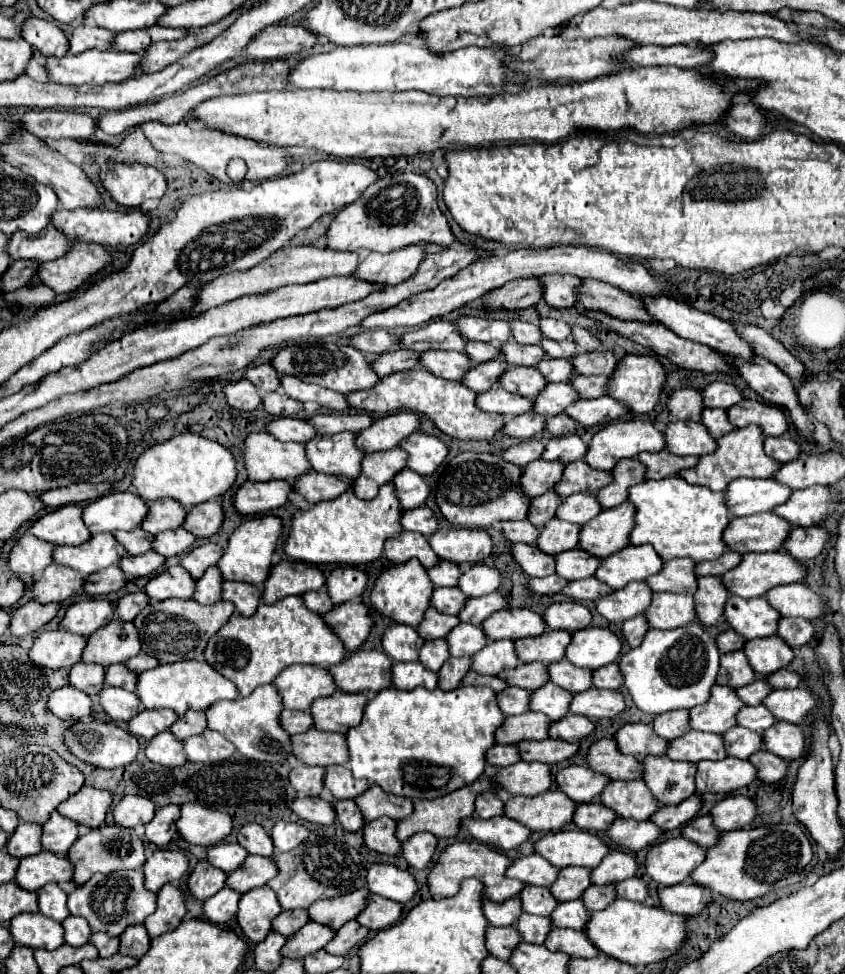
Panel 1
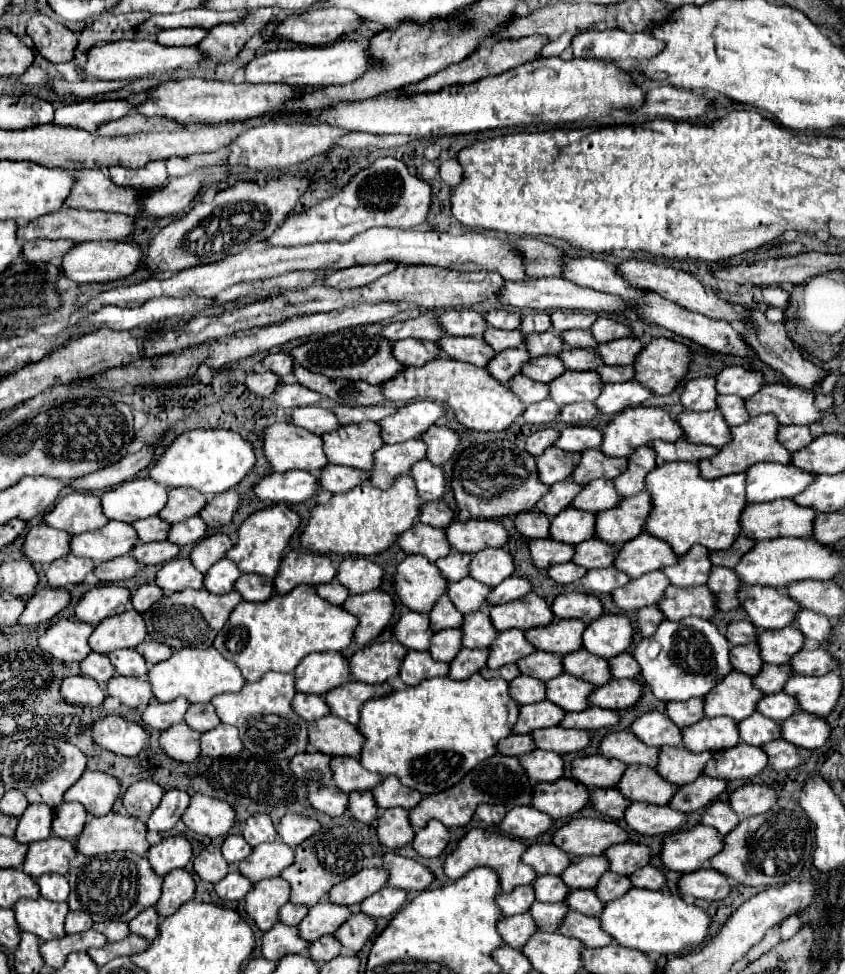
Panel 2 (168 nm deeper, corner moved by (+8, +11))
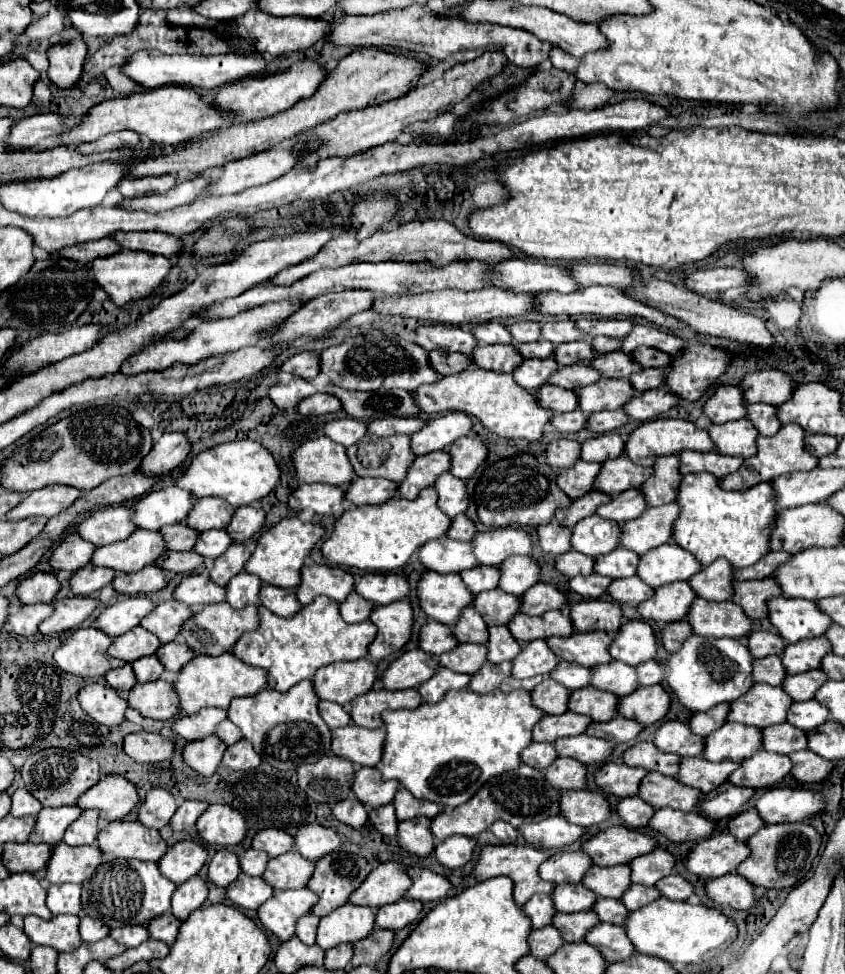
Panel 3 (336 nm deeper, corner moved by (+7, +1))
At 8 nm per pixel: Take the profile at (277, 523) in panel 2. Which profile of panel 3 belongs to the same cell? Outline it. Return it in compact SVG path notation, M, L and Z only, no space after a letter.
M299 517L281 519L279 523L271 525L267 531L259 535L255 551L245 563L245 571L257 575L263 583L283 589L293 589L295 585L299 585L299 569L303 567L305 557L309 555L313 545L323 537L323 533L325 533L323 527L313 523L303 523Z

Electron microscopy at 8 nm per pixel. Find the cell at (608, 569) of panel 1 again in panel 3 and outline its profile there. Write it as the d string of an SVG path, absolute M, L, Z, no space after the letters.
M665 543L651 553L641 555L641 565L637 565L637 575L653 589L673 583L687 581L701 569L701 563L685 549L673 543Z

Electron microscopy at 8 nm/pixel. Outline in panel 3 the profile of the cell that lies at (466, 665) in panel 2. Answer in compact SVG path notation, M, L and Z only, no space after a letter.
M503 661L499 665L485 663L477 673L471 675L471 681L469 681L467 687L475 693L495 691L495 689L499 689L499 683L505 677L509 677L509 671L511 671L511 661Z

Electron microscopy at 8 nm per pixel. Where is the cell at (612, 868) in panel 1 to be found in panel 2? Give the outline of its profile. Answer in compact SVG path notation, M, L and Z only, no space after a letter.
M618 843L606 851L606 857L610 861L610 871L632 875L650 863L652 851L646 843Z

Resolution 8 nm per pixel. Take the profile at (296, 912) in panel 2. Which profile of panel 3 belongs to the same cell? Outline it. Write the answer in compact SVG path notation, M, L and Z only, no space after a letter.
M305 915L301 917L301 921L297 921L297 937L305 943L305 945L313 945L315 943L315 931L317 931L319 919L315 915Z

